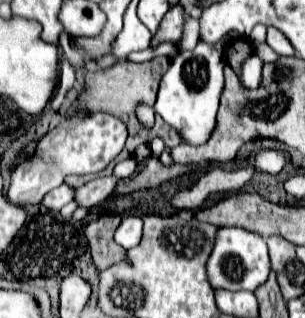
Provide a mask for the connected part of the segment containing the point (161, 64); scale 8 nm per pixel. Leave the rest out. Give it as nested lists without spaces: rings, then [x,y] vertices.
[[[156,57],[148,63],[132,63],[132,61],[118,61],[108,69],[96,69],[96,71],[88,71],[86,75],[86,91],[80,95],[78,107],[84,107],[88,111],[108,111],[116,117],[120,117],[126,125],[128,125],[128,141],[126,141],[126,151],[114,161],[122,161],[126,157],[130,157],[134,153],[134,149],[142,143],[150,143],[154,137],[162,137],[166,141],[166,147],[176,147],[182,145],[184,139],[180,139],[180,133],[174,127],[168,127],[164,123],[164,119],[155,114],[155,121],[152,127],[144,127],[138,117],[136,117],[136,107],[138,105],[148,105],[153,107],[156,101],[156,91],[162,79],[162,73],[168,71],[170,67],[170,59],[168,57]]]

